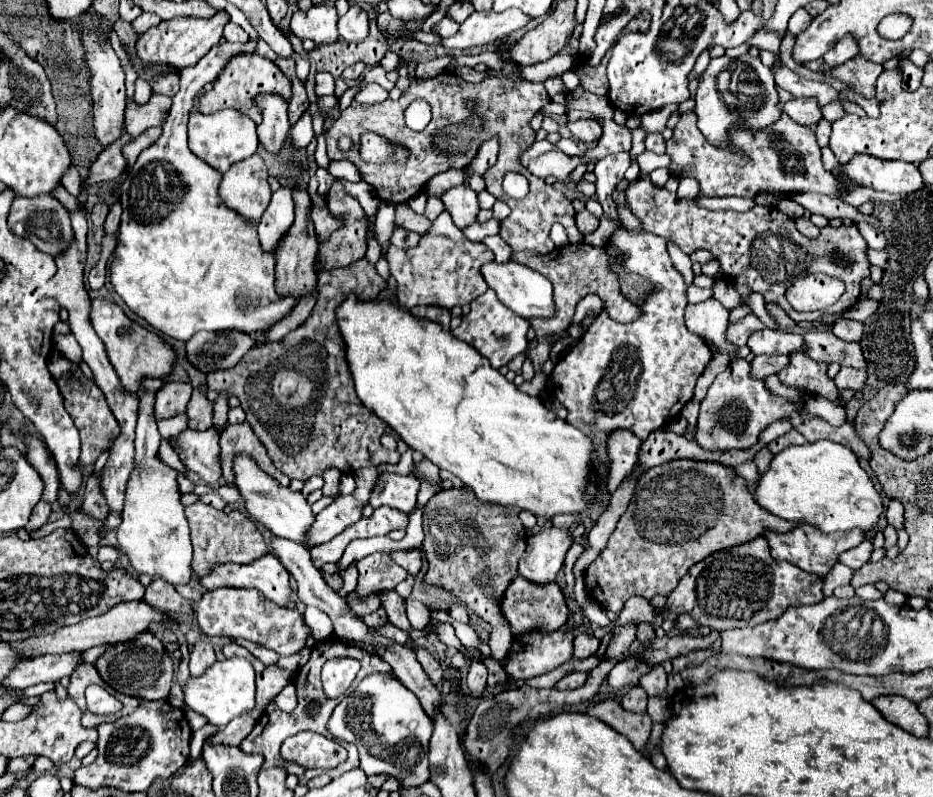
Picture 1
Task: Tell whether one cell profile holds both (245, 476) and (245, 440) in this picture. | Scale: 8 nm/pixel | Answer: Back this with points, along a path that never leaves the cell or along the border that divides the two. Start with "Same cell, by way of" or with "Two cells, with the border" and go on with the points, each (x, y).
Two cells, with the border (236, 487), (234, 486), (236, 478), (234, 478), (234, 470), (232, 470), (231, 465), (234, 454), (238, 452), (248, 453), (262, 470), (284, 486)

